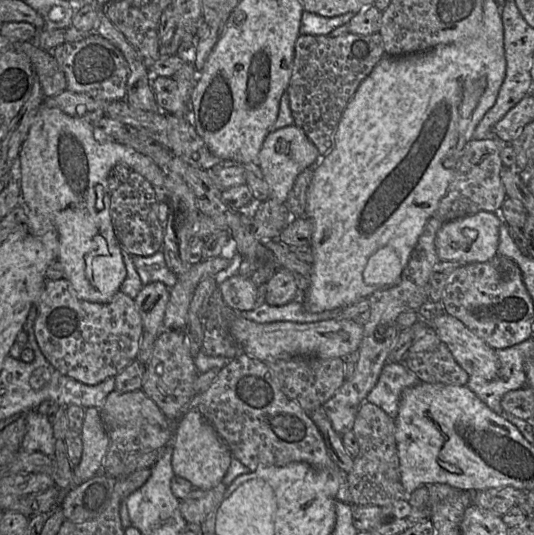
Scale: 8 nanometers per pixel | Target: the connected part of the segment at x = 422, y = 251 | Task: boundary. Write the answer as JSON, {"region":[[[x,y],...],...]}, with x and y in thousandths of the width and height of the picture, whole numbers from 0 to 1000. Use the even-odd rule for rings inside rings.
{"region":[[[805,406],[783,445],[755,512],[742,533],[727,540],[706,542],[689,557],[693,594],[680,609],[680,632],[669,656],[663,703],[646,710],[629,735],[605,757],[624,802],[640,813],[661,806],[669,768],[685,750],[691,733],[704,720],[717,686],[727,677],[745,624],[743,593],[757,581],[790,581],[801,566],[801,529],[813,497],[822,490],[815,462],[816,436],[831,417],[815,406]]]}

